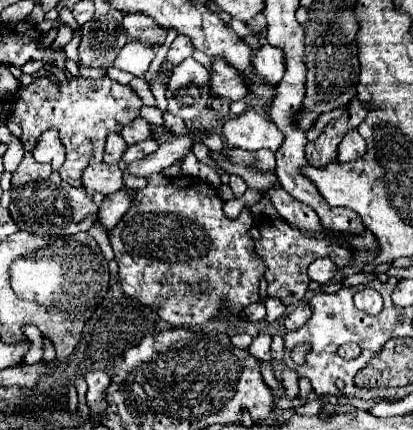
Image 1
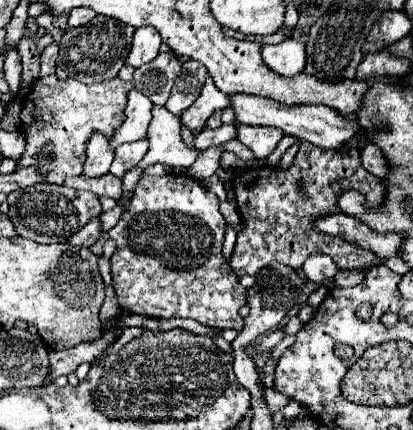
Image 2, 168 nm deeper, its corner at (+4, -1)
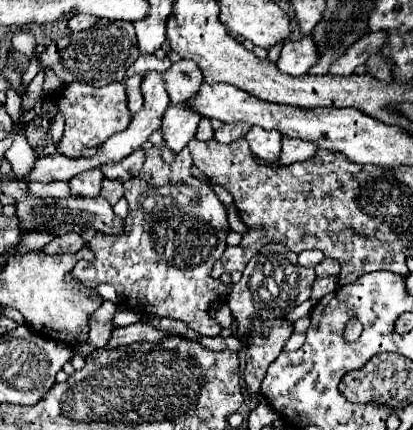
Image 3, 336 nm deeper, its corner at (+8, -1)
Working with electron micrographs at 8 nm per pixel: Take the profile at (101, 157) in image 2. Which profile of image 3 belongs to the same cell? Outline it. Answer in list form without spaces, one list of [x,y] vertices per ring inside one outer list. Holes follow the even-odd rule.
[[[100,167],[88,169],[78,173],[76,177],[70,179],[70,195],[84,195],[84,197],[98,197],[100,193],[100,183],[102,183],[104,175],[100,171]]]

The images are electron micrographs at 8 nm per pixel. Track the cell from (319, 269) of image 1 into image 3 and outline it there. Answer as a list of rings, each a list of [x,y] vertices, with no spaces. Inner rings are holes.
[[[324,259],[316,267],[316,277],[328,277],[328,275],[338,275],[340,273],[340,263],[336,259]]]

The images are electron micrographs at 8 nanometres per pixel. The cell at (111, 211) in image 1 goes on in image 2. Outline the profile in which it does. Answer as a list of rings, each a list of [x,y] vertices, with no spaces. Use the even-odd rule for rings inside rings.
[[[94,219],[86,227],[80,229],[80,233],[74,233],[74,237],[68,241],[72,247],[90,247],[100,237],[100,219]]]

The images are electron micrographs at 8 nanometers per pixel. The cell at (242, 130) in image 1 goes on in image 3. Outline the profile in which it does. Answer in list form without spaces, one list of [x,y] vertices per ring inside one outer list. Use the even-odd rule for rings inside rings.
[[[258,125],[250,127],[250,131],[244,135],[244,139],[248,141],[252,153],[264,161],[276,161],[276,157],[280,155],[280,139],[282,135],[276,129],[262,129]]]

